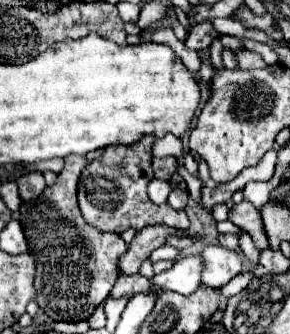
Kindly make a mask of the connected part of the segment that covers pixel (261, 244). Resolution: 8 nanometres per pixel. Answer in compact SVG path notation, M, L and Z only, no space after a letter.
M249 201L233 205L229 211L229 221L235 223L239 229L247 231L259 249L269 247L265 227L263 227L263 219L261 219L261 211L255 209Z

